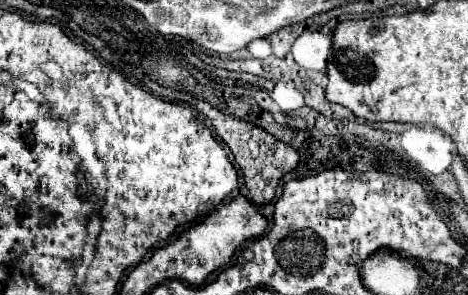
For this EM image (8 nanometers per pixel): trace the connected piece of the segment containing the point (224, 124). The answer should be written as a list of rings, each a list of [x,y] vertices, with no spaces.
[[[195,99],[193,105],[211,119],[211,123],[213,123],[215,131],[219,133],[219,137],[227,143],[227,147],[235,155],[235,161],[237,161],[237,165],[241,167],[241,171],[245,175],[245,185],[249,189],[249,199],[257,205],[269,203],[275,197],[275,191],[277,191],[277,185],[279,185],[281,177],[297,167],[297,163],[299,163],[297,151],[291,145],[279,141],[277,137],[273,137],[271,133],[267,133],[265,129],[261,129],[257,125],[235,119],[231,115],[223,115],[221,111],[217,111],[207,101]]]

